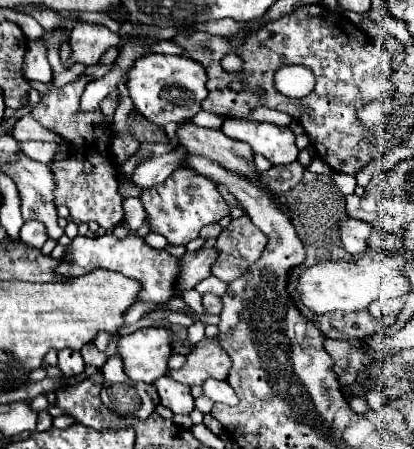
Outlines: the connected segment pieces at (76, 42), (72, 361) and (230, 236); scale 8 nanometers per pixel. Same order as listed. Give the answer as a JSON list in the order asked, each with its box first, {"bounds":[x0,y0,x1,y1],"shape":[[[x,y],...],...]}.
[{"bounds":[70,22,122,66],"shape":[[[76,22],[70,36],[72,46],[72,60],[70,62],[82,62],[86,66],[98,64],[100,56],[108,48],[116,48],[120,44],[122,36],[110,32],[102,24],[88,24],[88,22]]]},{"bounds":[58,350,86,376],"shape":[[[60,350],[58,352],[58,368],[62,370],[64,376],[76,376],[76,374],[84,372],[86,364],[78,350]]]},{"bounds":[210,216,266,284],"shape":[[[242,216],[238,220],[232,220],[218,236],[214,248],[218,250],[218,258],[214,266],[210,268],[216,278],[230,284],[232,280],[240,278],[266,248],[266,234],[262,234],[250,218]]]}]

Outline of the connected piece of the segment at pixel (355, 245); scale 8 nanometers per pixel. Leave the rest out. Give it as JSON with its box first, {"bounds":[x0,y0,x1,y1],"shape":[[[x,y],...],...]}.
{"bounds":[342,218,374,256],"shape":[[[348,218],[342,224],[342,244],[344,250],[352,256],[362,256],[368,250],[370,244],[370,234],[374,232],[374,228],[362,220],[354,220]]]}

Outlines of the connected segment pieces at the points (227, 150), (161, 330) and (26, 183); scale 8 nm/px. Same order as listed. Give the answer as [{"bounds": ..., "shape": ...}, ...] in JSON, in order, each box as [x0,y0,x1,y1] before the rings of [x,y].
[{"bounds":[176,122,258,182],"shape":[[[186,122],[186,126],[178,126],[176,134],[180,144],[186,146],[192,154],[202,154],[218,162],[220,166],[232,172],[244,174],[256,182],[258,172],[254,172],[254,166],[252,166],[250,146],[232,138],[226,138],[226,134],[222,134],[220,130],[202,128],[202,126],[196,126],[194,122]]]},{"bounds":[118,326,174,384],"shape":[[[164,326],[140,328],[124,336],[118,344],[118,354],[124,358],[124,372],[134,382],[152,384],[168,372],[166,364],[172,356],[174,334]]]},{"bounds":[4,158,64,240],"shape":[[[22,158],[16,164],[6,164],[4,172],[16,182],[22,196],[24,220],[40,220],[46,224],[46,232],[52,240],[58,240],[64,230],[58,226],[54,206],[54,172],[48,164]]]}]

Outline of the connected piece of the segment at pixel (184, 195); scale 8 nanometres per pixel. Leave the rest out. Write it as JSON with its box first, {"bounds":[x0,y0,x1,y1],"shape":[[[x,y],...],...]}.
{"bounds":[142,168,228,246],"shape":[[[190,168],[176,170],[174,174],[170,174],[170,178],[166,178],[164,184],[156,186],[154,190],[146,190],[142,194],[142,204],[148,214],[146,222],[150,230],[166,236],[172,246],[186,246],[190,240],[198,238],[202,226],[218,222],[222,216],[228,214],[228,204],[224,202],[214,182]]]}

